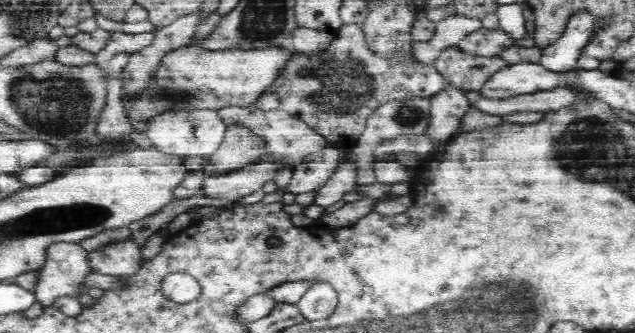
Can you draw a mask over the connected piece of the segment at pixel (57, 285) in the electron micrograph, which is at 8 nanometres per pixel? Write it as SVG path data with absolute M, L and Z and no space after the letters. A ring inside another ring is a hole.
M53 242L46 250L46 262L36 274L33 294L43 307L52 306L59 296L74 296L83 286L83 275L91 271L86 261L87 252L76 242Z

